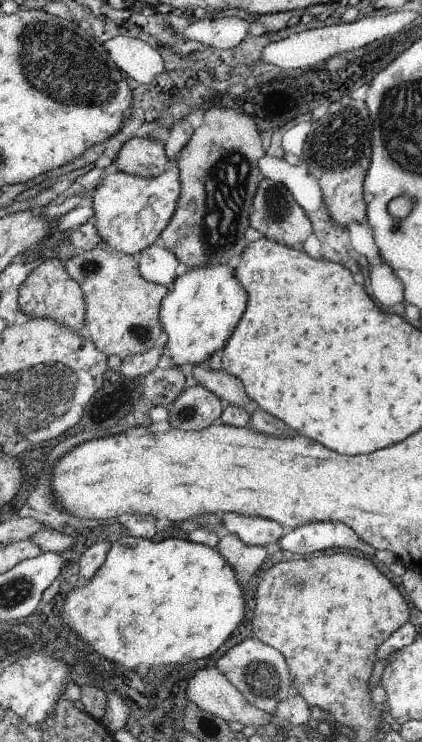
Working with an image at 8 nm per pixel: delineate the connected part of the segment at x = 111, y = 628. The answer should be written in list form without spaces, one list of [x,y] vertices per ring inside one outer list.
[[[125,536],[125,538],[119,538],[117,542],[111,544],[107,556],[105,556],[105,562],[101,566],[101,570],[95,572],[93,580],[87,582],[85,586],[81,588],[75,588],[67,594],[67,602],[63,602],[63,610],[59,612],[61,614],[61,628],[65,632],[73,630],[83,642],[89,644],[89,648],[93,648],[93,652],[101,654],[103,658],[107,660],[113,660],[113,662],[121,662],[125,668],[139,668],[139,670],[149,670],[149,666],[157,666],[157,664],[187,664],[187,662],[193,662],[193,660],[201,660],[201,658],[207,658],[211,656],[231,634],[233,630],[243,622],[243,616],[245,616],[245,598],[243,598],[243,586],[239,584],[237,576],[235,576],[235,570],[231,568],[231,564],[211,546],[205,546],[205,544],[195,544],[191,540],[181,540],[181,538],[167,538],[163,542],[149,542],[149,540],[143,540],[143,538],[131,538],[131,536]]]

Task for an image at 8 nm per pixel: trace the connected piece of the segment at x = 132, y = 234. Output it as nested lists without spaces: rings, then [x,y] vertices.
[[[177,160],[167,164],[167,170],[159,174],[157,178],[141,178],[133,174],[109,174],[101,182],[101,186],[93,188],[91,204],[93,204],[93,226],[97,228],[99,236],[109,244],[111,250],[135,256],[147,246],[151,246],[155,240],[159,240],[159,234],[169,224],[177,200],[181,194],[181,182],[179,182],[179,166]]]

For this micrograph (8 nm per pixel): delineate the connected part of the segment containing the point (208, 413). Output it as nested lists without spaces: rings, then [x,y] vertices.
[[[195,386],[183,388],[183,392],[165,410],[171,430],[199,432],[219,422],[223,402],[203,386]]]

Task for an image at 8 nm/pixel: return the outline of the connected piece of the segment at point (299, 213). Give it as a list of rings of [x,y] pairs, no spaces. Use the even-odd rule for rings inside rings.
[[[263,178],[257,184],[257,190],[255,190],[255,196],[253,196],[253,202],[251,202],[249,228],[255,228],[257,232],[261,232],[265,238],[269,238],[273,242],[285,244],[289,248],[299,248],[313,234],[303,212],[305,210],[301,210],[293,202],[293,198],[289,196],[289,192],[283,184],[277,184],[277,182],[271,182],[271,180]]]

